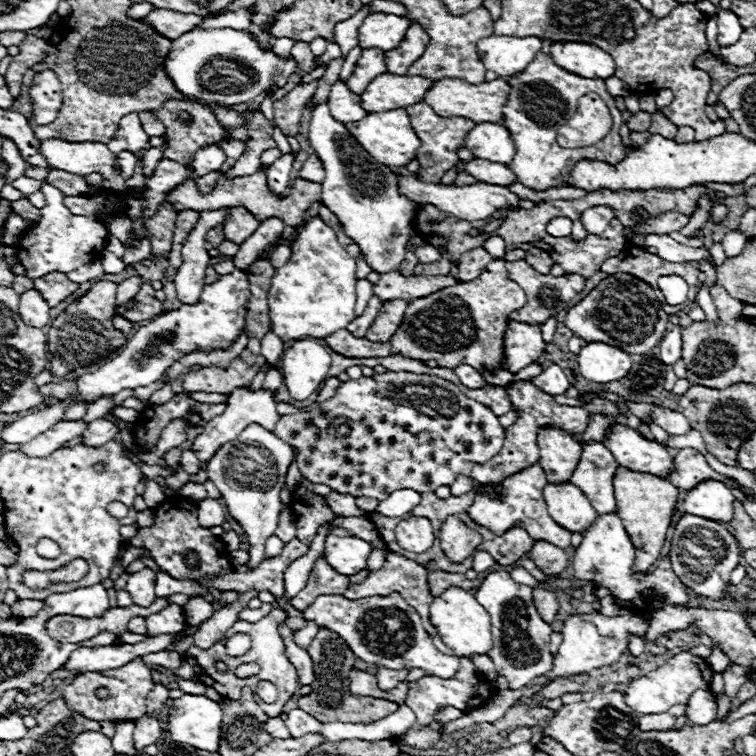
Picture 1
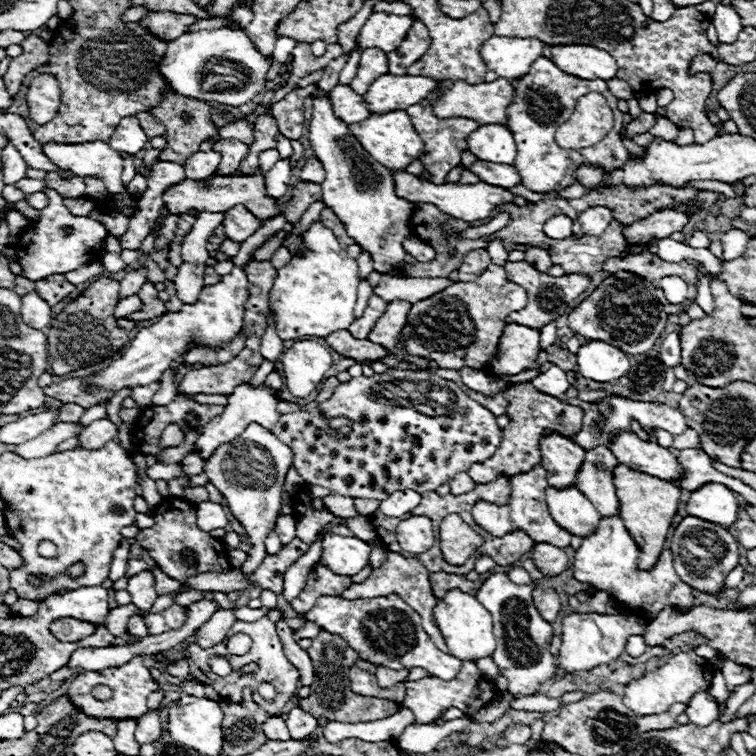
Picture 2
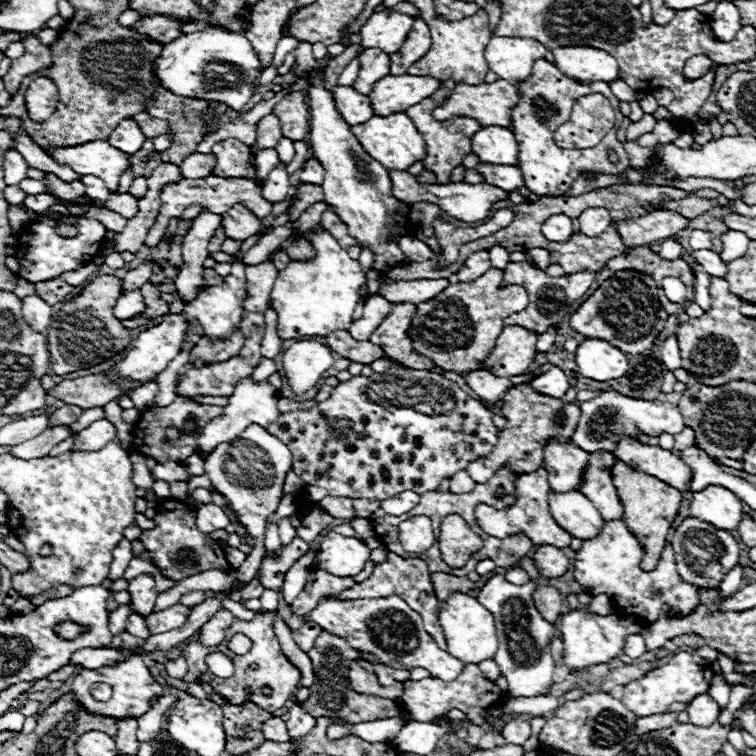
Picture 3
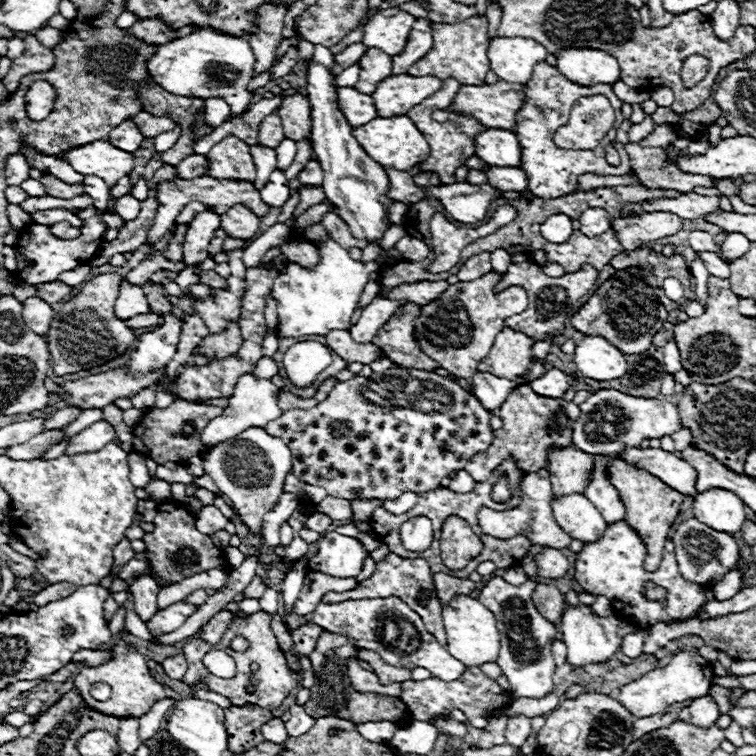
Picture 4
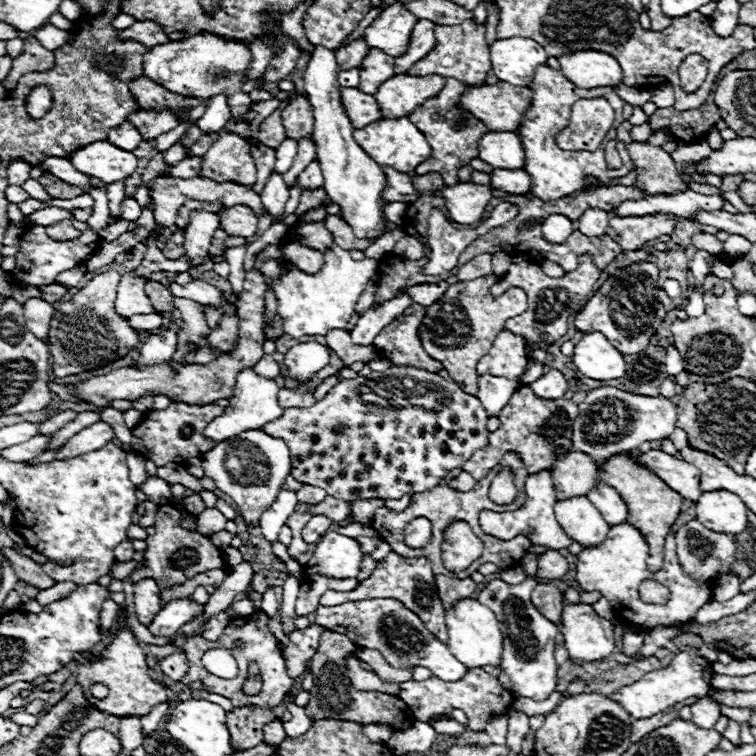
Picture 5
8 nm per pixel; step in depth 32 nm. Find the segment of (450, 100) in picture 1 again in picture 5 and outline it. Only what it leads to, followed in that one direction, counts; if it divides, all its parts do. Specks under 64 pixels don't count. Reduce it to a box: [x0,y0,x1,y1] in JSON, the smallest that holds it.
[458,82,530,132]

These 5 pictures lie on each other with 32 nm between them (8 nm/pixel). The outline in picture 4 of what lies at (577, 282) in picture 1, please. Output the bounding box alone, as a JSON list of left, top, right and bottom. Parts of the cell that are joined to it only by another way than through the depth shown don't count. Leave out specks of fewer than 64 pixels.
[496,262,598,340]

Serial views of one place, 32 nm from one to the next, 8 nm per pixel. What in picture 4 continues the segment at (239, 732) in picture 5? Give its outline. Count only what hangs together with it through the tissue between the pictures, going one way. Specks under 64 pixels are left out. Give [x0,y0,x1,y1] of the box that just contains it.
[224,704,272,754]

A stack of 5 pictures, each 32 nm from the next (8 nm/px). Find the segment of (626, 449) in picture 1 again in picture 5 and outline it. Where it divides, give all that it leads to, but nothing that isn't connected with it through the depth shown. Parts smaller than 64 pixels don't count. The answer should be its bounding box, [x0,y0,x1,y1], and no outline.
[638,450,702,502]

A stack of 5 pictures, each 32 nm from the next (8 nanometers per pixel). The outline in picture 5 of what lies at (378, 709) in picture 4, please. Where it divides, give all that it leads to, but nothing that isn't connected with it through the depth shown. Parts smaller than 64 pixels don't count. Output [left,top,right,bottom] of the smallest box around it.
[304,632,414,730]

